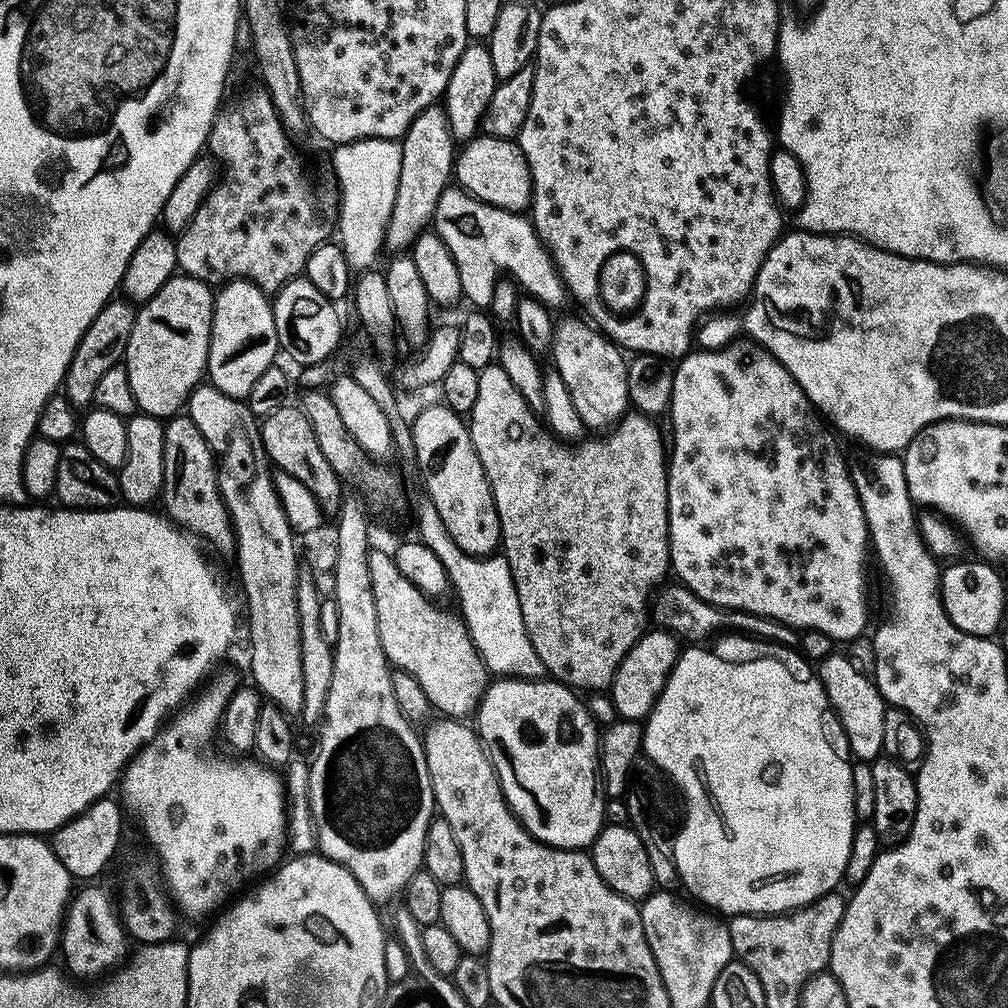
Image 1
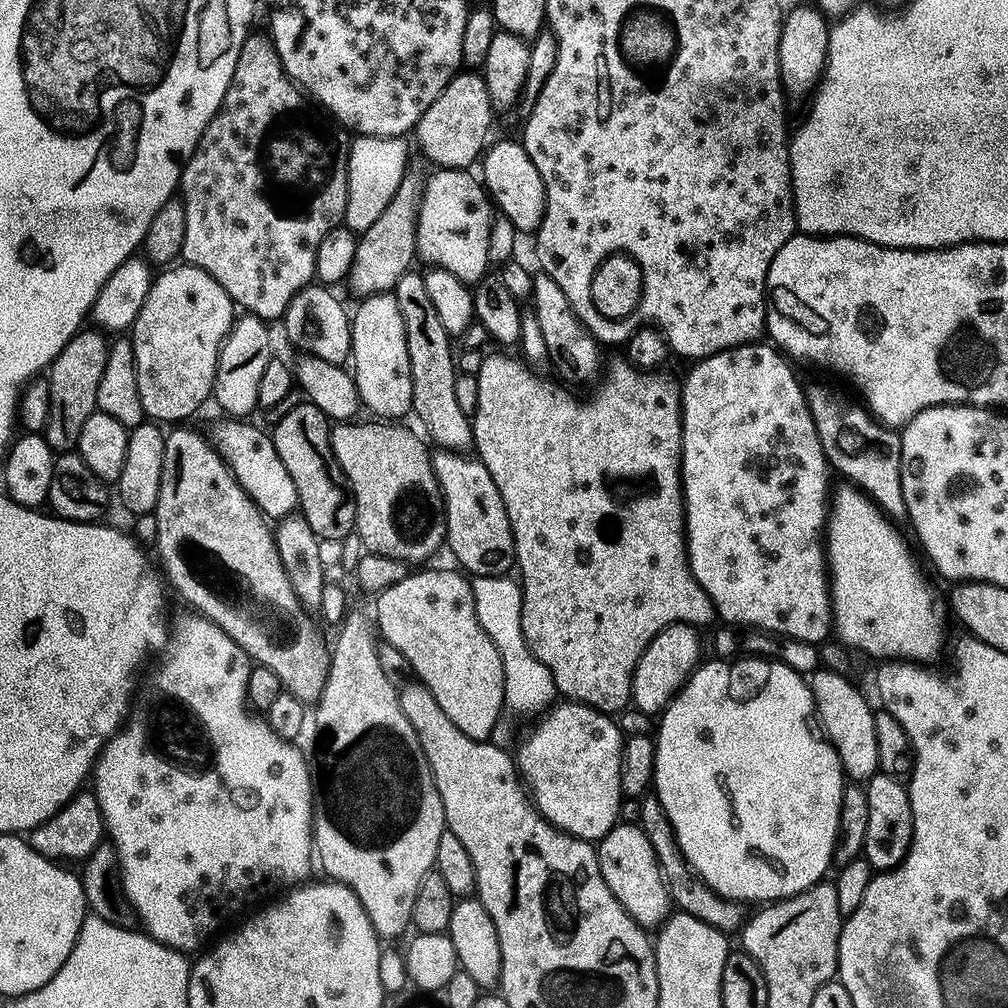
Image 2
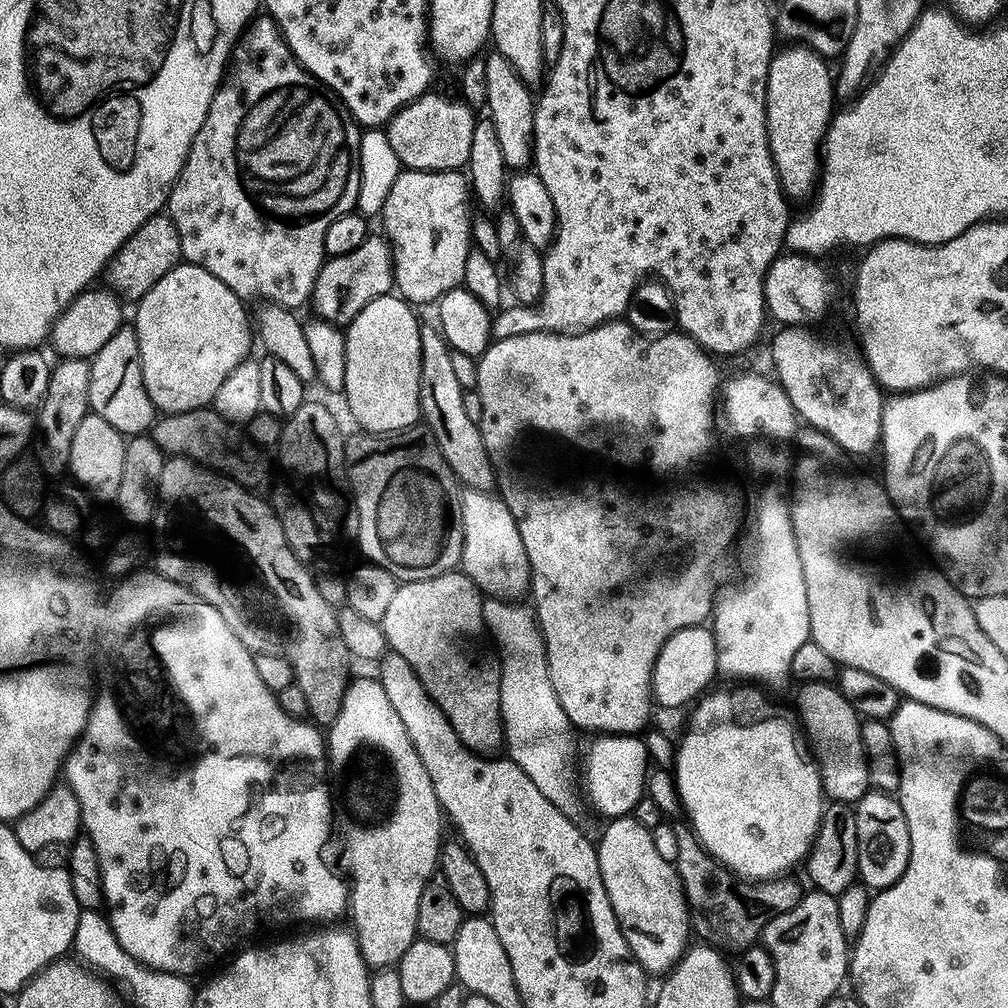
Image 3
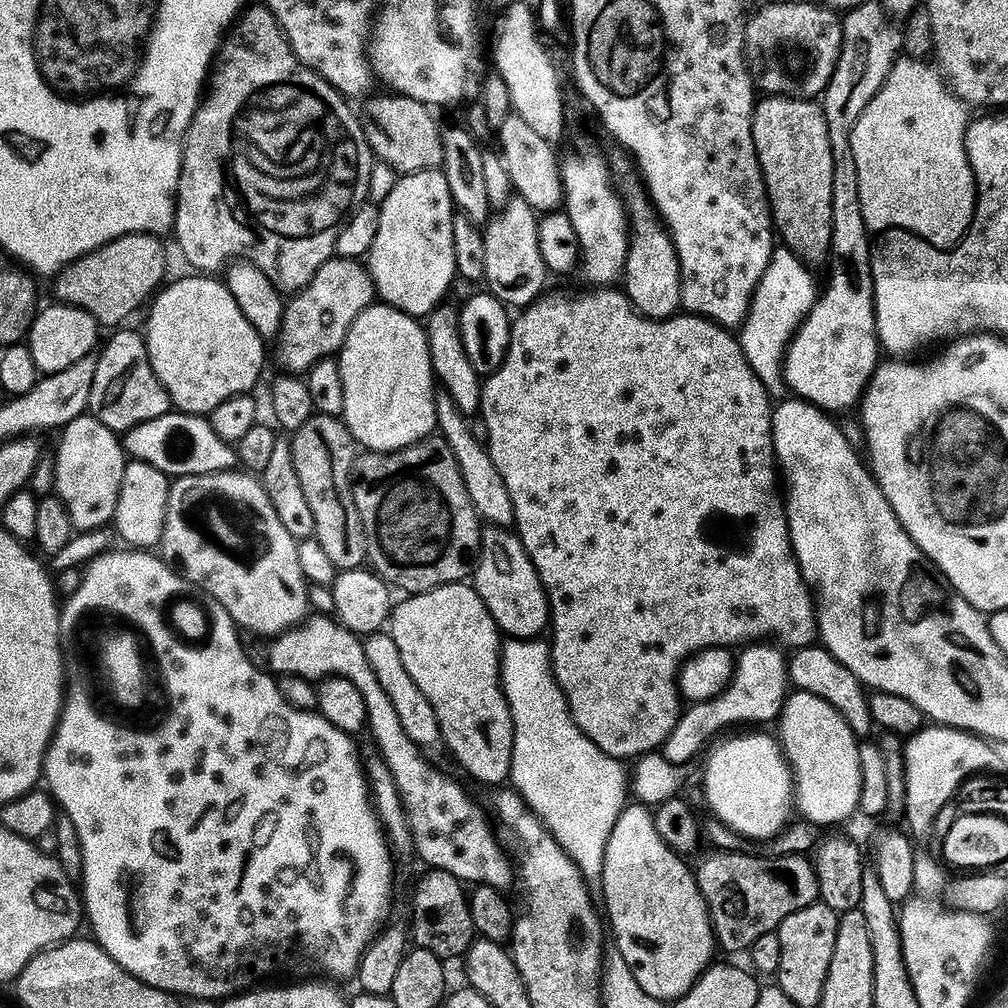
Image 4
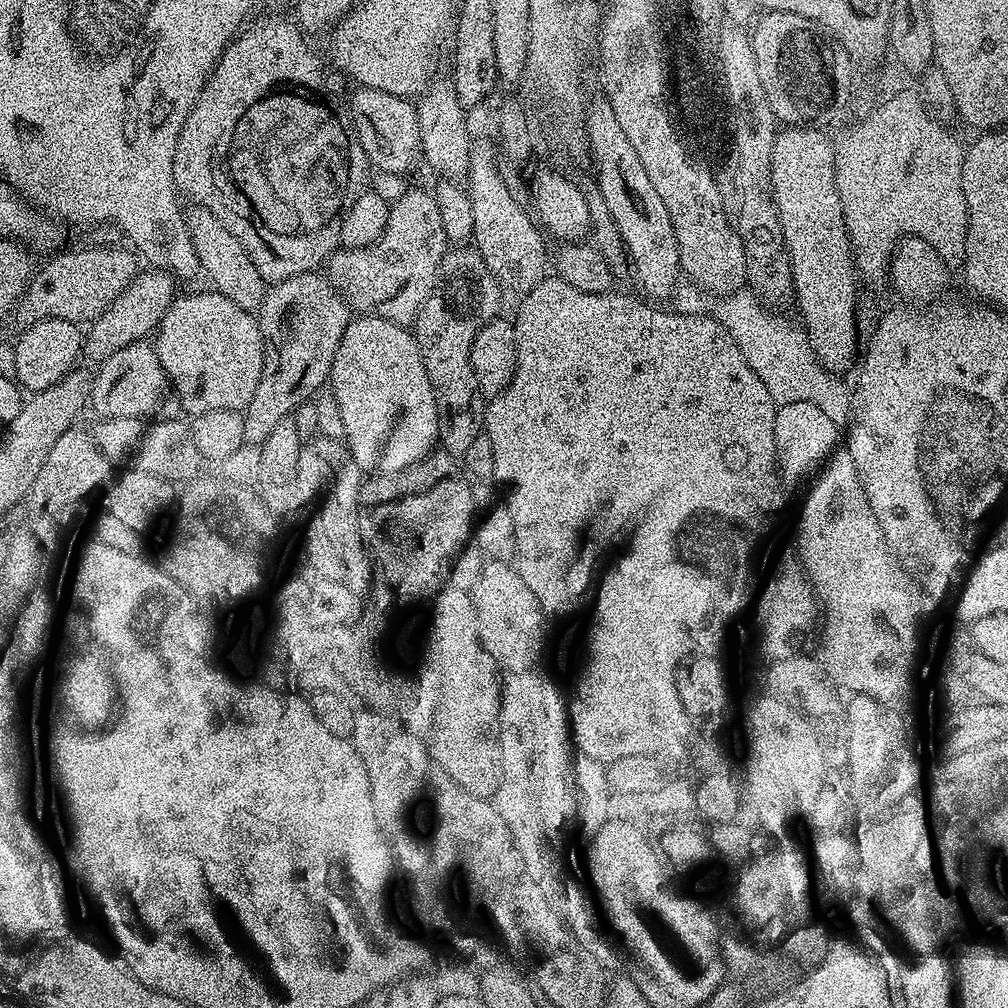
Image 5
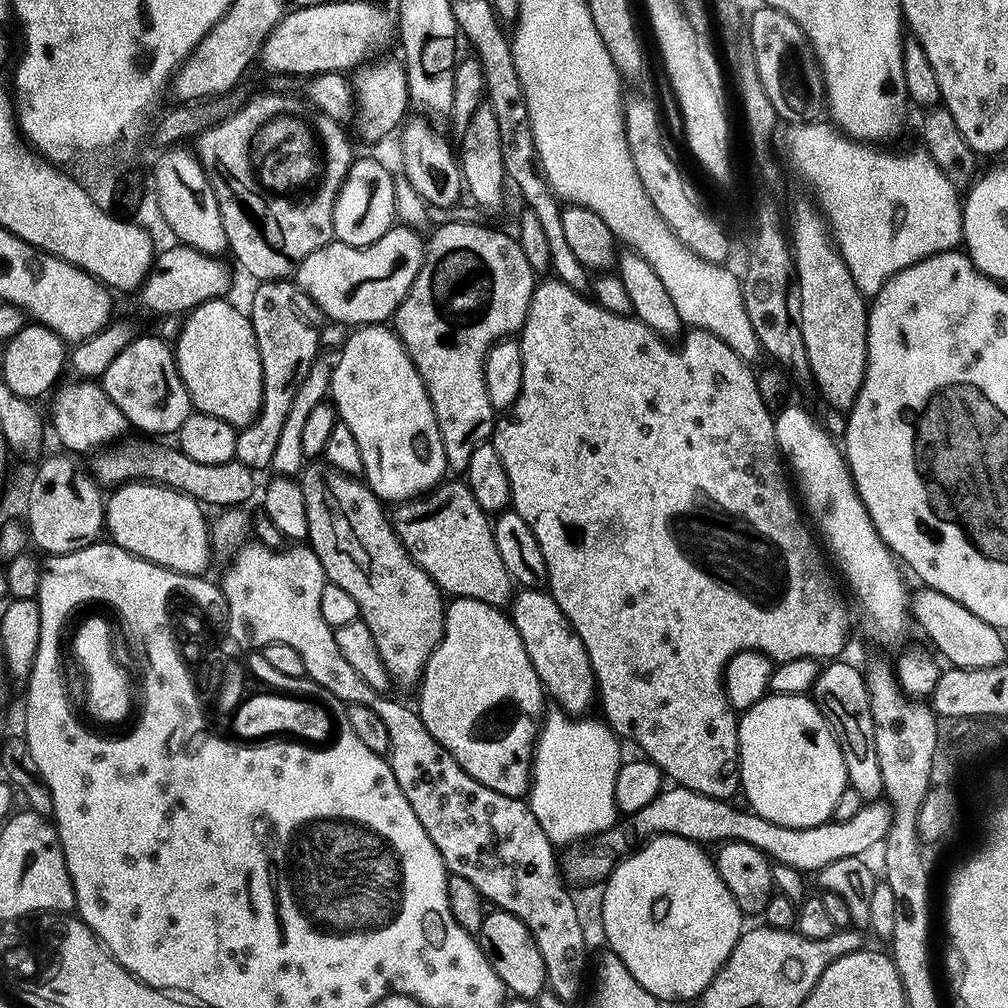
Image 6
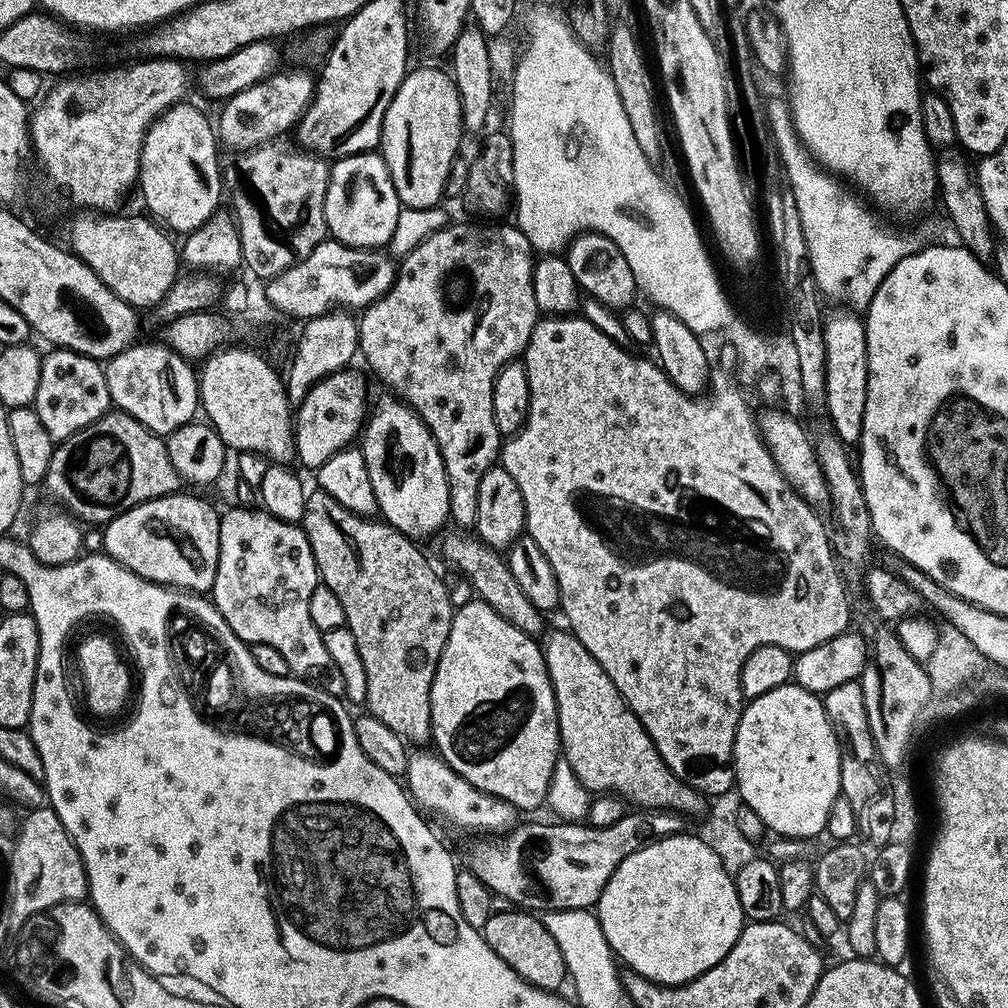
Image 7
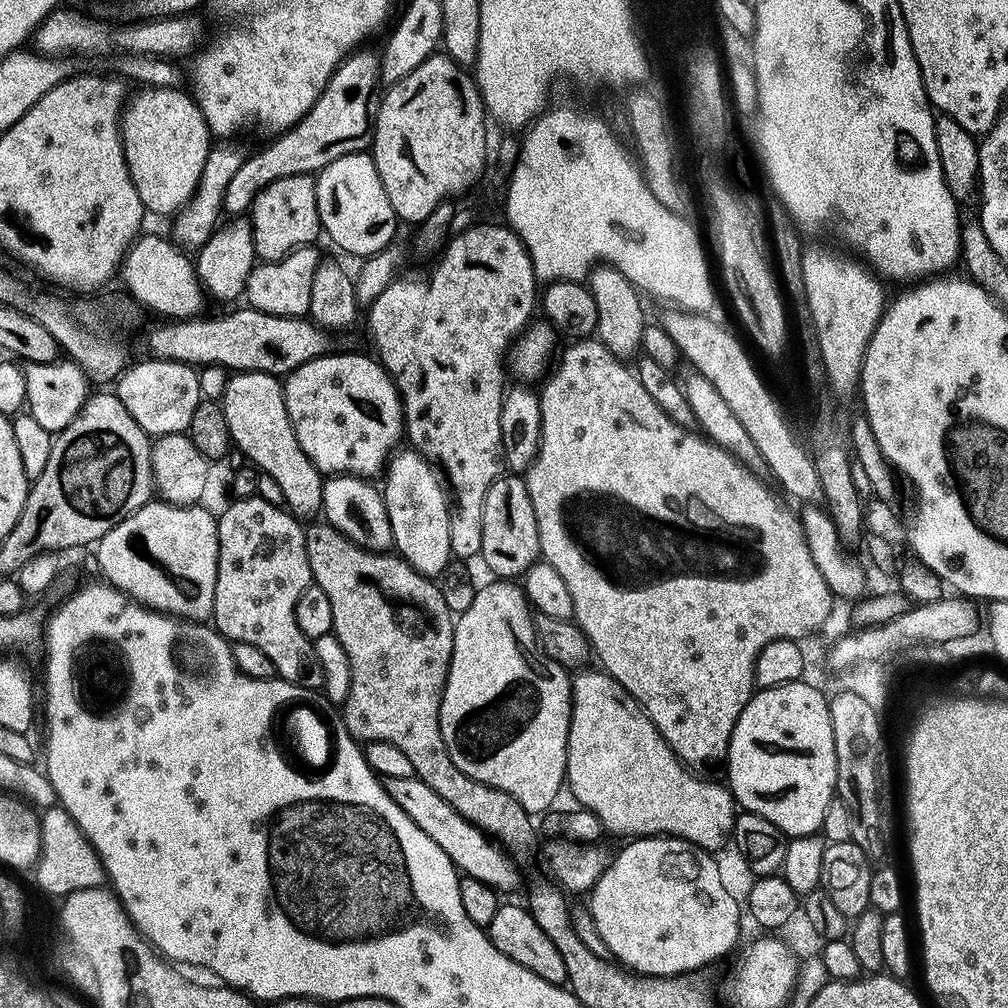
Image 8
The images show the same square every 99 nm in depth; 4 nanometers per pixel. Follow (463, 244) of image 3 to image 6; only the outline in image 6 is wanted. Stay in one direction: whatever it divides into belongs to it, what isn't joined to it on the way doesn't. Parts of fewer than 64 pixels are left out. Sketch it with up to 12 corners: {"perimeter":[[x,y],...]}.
{"perimeter":[[398,224],[377,242],[322,246],[295,283],[351,326],[385,323],[424,260]]}

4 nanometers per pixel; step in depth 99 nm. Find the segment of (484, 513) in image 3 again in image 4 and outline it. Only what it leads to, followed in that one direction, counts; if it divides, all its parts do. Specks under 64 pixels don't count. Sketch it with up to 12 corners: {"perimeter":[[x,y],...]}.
{"perimeter":[[488,526],[470,583],[501,633],[536,638],[548,596],[520,537]]}

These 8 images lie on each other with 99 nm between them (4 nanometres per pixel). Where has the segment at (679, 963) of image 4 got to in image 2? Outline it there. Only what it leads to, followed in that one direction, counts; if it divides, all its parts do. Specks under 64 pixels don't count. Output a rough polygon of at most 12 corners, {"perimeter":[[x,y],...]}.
{"perimeter":[[644,829],[598,844],[606,886],[645,930],[673,911]]}

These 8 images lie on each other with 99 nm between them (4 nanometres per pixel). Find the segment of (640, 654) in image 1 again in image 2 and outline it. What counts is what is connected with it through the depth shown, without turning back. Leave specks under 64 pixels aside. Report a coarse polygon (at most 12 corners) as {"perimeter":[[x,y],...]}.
{"perimeter":[[691,624],[666,626],[632,675],[634,708],[655,717],[701,663]]}

